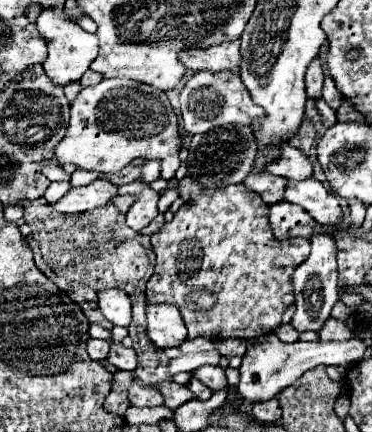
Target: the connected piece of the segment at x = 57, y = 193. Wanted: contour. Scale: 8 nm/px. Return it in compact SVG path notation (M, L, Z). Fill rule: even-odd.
M50 183L50 187L44 193L44 199L52 205L52 203L60 201L68 191L70 191L70 183Z

